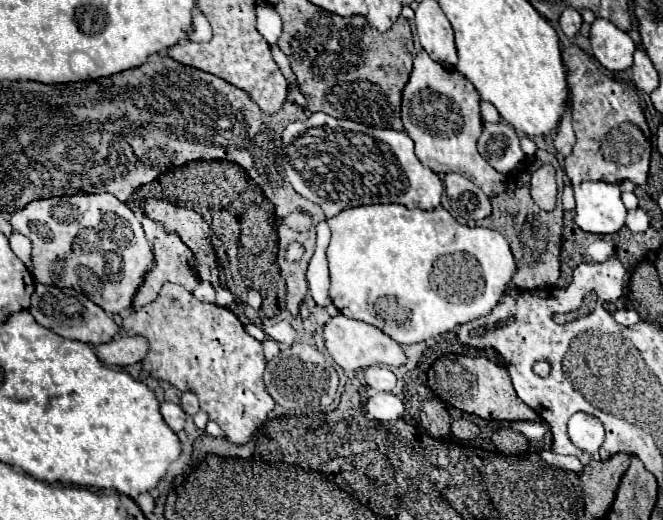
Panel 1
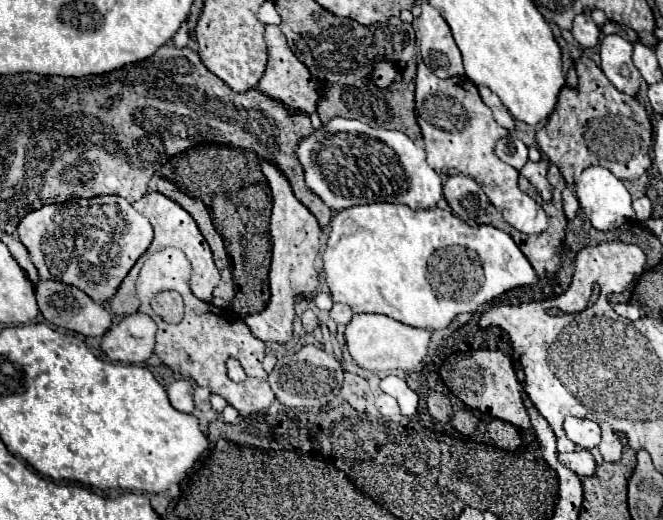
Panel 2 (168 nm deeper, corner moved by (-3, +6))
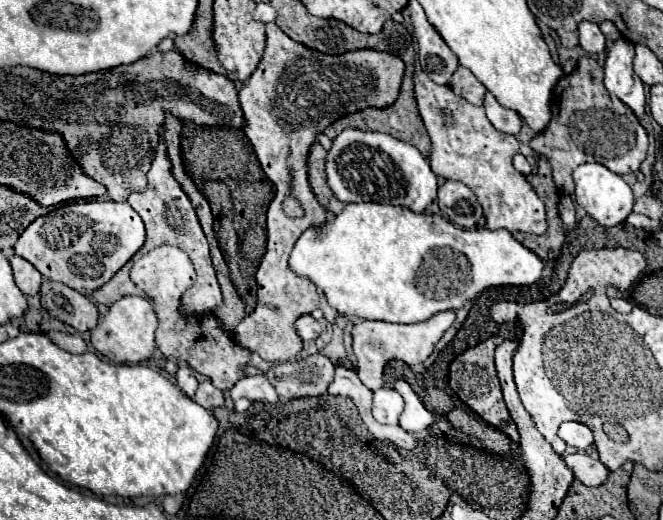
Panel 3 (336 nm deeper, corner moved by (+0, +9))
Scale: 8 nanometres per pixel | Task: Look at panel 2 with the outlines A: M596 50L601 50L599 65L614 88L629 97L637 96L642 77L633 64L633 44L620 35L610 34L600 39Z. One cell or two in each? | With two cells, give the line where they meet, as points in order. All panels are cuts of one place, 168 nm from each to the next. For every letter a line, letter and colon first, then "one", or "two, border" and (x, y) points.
A: one

